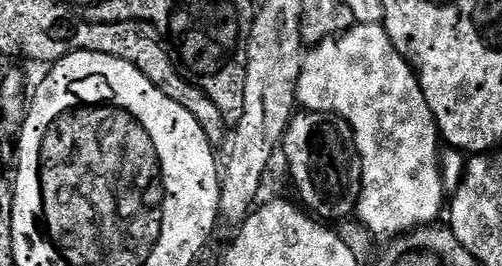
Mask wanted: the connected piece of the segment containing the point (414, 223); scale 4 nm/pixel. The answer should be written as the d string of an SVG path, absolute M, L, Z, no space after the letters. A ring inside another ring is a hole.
M355 23L353 28L349 28L340 36L335 36L332 40L325 40L313 45L305 53L302 61L302 73L298 79L298 99L297 103L308 112L333 112L335 116L344 118L350 123L350 128L354 131L354 141L358 147L358 153L362 159L362 193L358 199L356 209L357 219L363 228L370 233L371 237L386 236L385 238L397 238L414 231L416 228L424 228L435 223L438 215L443 215L444 200L442 204L442 192L444 185L442 181L442 171L439 168L440 157L440 137L438 135L438 123L428 106L428 102L422 93L422 87L418 81L418 76L406 59L399 54L392 42L388 38L385 27L382 24L359 24Z

